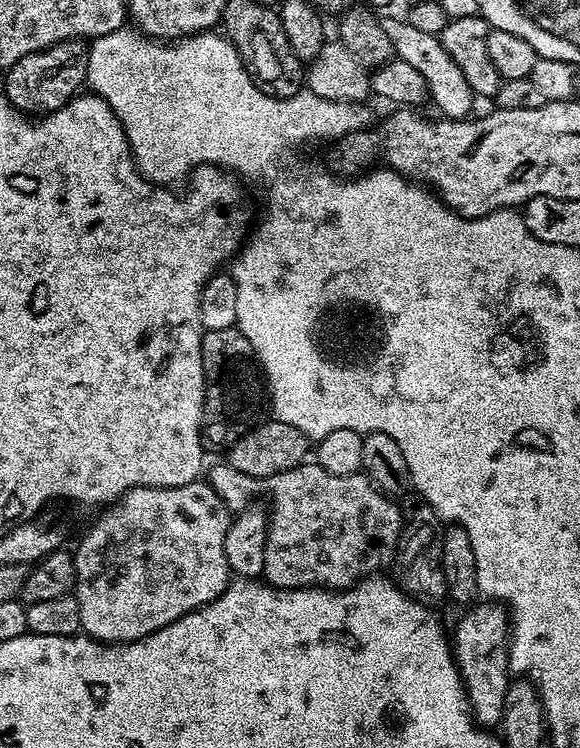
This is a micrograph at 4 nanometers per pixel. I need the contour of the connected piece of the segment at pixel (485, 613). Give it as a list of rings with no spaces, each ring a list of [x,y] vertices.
[[[476,602],[465,612],[468,613],[456,624],[456,633],[451,633],[450,636],[452,654],[456,657],[460,683],[464,686],[464,695],[468,697],[473,720],[477,725],[492,730],[499,725],[504,713],[510,683],[508,666],[510,613],[499,602]]]

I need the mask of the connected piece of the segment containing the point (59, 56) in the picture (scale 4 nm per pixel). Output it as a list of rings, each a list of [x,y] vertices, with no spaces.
[[[83,39],[63,40],[61,44],[51,44],[42,52],[31,52],[26,54],[26,58],[18,58],[18,62],[11,64],[3,73],[2,87],[6,90],[6,98],[19,112],[25,114],[57,112],[63,104],[68,103],[85,87],[88,78],[89,51],[89,45]]]

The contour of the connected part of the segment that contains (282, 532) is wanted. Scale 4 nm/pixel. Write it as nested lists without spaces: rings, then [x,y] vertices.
[[[315,462],[299,464],[297,468],[291,468],[288,472],[280,472],[276,476],[268,477],[266,481],[268,492],[272,495],[272,510],[267,513],[268,532],[265,535],[265,564],[263,579],[273,588],[327,588],[329,590],[343,590],[351,588],[353,584],[371,577],[373,574],[384,570],[388,563],[393,563],[398,552],[398,545],[402,539],[402,529],[406,523],[405,517],[400,517],[400,508],[391,495],[385,495],[373,483],[363,471],[354,474],[330,474],[330,470],[322,470],[322,466]]]

